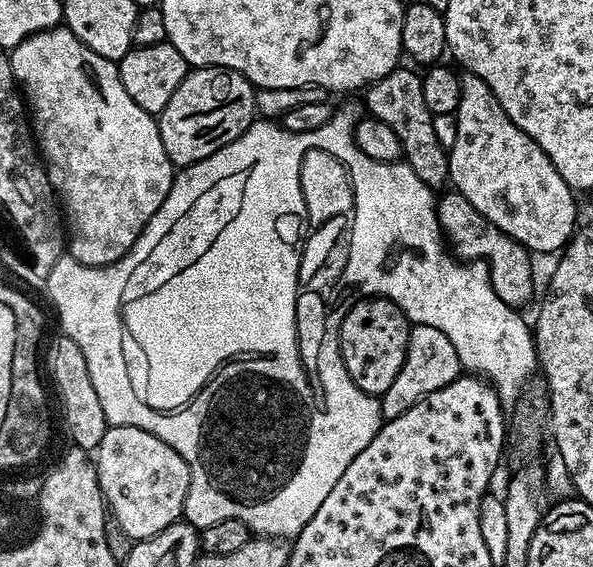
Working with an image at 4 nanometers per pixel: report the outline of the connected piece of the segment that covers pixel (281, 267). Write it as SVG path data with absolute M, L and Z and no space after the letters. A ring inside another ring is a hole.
M344 107L335 112L330 121L326 121L326 125L322 125L322 129L314 129L314 133L290 133L284 128L279 122L276 121L253 121L249 127L242 133L242 137L238 137L234 141L230 141L230 145L226 145L222 149L218 149L214 153L210 153L210 157L206 157L202 161L197 163L191 163L188 167L179 168L175 172L174 178L172 180L172 188L170 193L166 197L166 201L162 201L162 205L158 209L158 213L154 213L154 217L150 217L150 221L142 229L142 233L134 241L134 245L129 249L118 261L113 263L107 263L105 267L91 267L90 265L82 265L76 259L72 258L71 255L65 254L63 257L55 263L54 266L46 273L46 279L48 279L48 295L52 298L52 303L56 306L56 311L60 314L60 328L59 330L65 335L69 335L70 338L75 341L76 344L82 349L82 357L86 357L86 369L90 369L90 382L94 385L94 390L98 392L98 402L102 405L102 413L106 413L106 421L109 427L137 427L142 429L146 433L154 433L154 437L158 437L162 441L166 441L166 445L170 445L170 449L174 449L182 457L182 461L186 461L186 465L190 469L190 489L186 493L186 501L184 502L184 514L183 518L187 522L191 523L193 527L200 529L203 527L210 527L216 522L221 522L226 518L236 518L238 521L242 521L251 531L251 534L256 537L275 537L277 539L282 539L285 541L291 540L293 537L299 535L300 530L306 525L306 521L310 521L310 517L314 517L314 513L318 513L318 509L322 505L322 501L326 501L326 496L330 494L330 489L334 489L334 484L338 482L338 477L342 477L342 473L346 473L346 465L350 465L350 461L354 461L354 457L358 457L358 453L362 453L362 449L366 449L366 445L370 445L370 441L374 441L374 437L378 433L380 428L382 418L380 412L380 402L381 400L377 396L366 393L362 389L358 389L358 385L354 385L354 381L350 377L350 373L346 373L346 365L342 361L342 353L340 352L340 341L339 341L339 325L344 319L344 312L339 311L338 313L329 314L330 316L330 331L326 333L326 341L324 341L324 347L322 347L322 353L314 353L314 363L308 363L308 375L304 373L304 369L298 365L298 359L296 359L296 349L294 349L294 337L292 335L292 322L298 318L298 309L288 309L288 303L298 303L298 300L294 298L294 277L302 277L302 272L300 266L298 266L298 249L300 249L300 237L304 237L304 217L310 215L310 205L308 205L308 197L306 197L306 189L304 189L304 149L306 147L314 147L314 145L320 145L324 147L324 151L328 149L330 153L334 153L336 157L342 157L348 165L350 165L350 171L354 175L352 179L352 199L354 199L354 257L350 259L350 265L342 265L346 269L346 283L356 287L358 291L364 291L362 293L362 299L369 297L379 297L382 299L389 299L394 301L394 305L398 305L398 309L402 309L402 313L408 316L409 324L422 324L430 326L431 328L440 329L442 333L450 339L452 345L454 345L454 350L458 353L458 361L460 362L461 368L465 372L471 373L479 378L487 379L491 382L492 387L498 393L500 402L504 404L505 408L512 409L515 408L519 398L524 394L526 388L529 386L530 380L537 374L538 364L536 361L536 340L534 338L533 328L530 326L526 320L520 316L521 312L519 310L513 309L510 305L506 305L506 301L502 301L502 297L498 297L498 293L494 289L492 284L492 274L488 271L488 264L483 258L473 259L471 261L461 261L450 254L449 248L446 246L445 236L440 230L440 223L436 220L436 205L438 202L437 196L434 194L433 188L427 187L422 180L418 177L418 173L414 173L414 169L410 169L410 165L406 162L398 163L379 163L374 161L370 157L366 157L366 153L362 153L362 149L358 149L356 144L356 138L354 137L354 129L356 128L356 123L358 120L357 113L351 111L350 108ZM268 337L272 339L274 337L274 343L278 347L278 357L272 357L276 361L266 361L270 357L256 357L260 355L258 353L258 347L262 343L268 343Z

